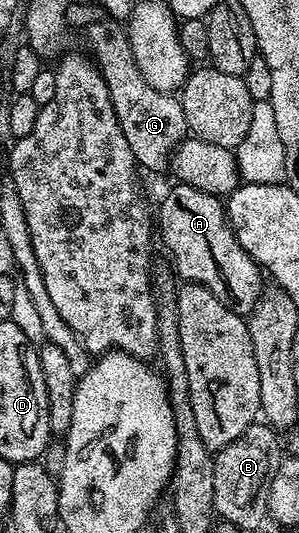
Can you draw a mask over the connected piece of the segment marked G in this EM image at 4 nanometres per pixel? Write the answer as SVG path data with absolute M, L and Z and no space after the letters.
M102 16L98 22L90 21L84 27L84 41L92 61L107 84L117 123L121 125L123 136L127 136L127 144L138 167L142 171L150 170L153 174L161 174L164 170L166 173L177 145L184 142L189 134L187 116L183 116L180 97L147 84L136 66L129 38L120 21L108 16Z

